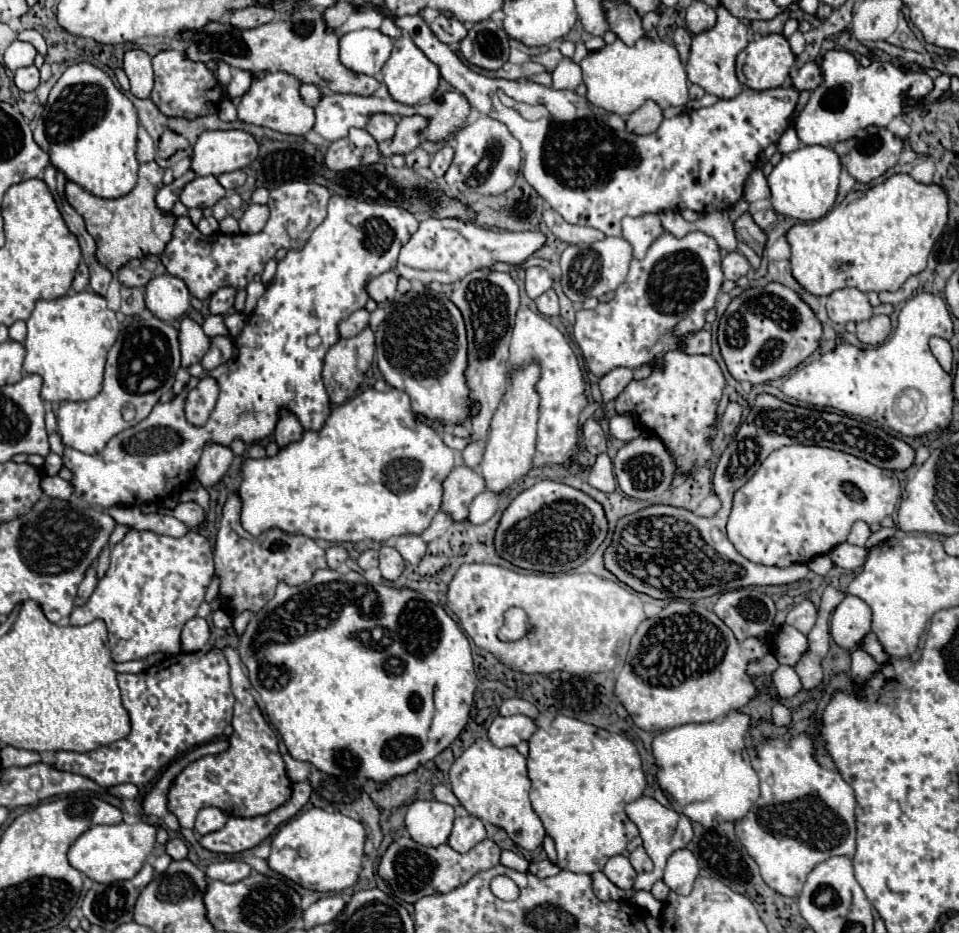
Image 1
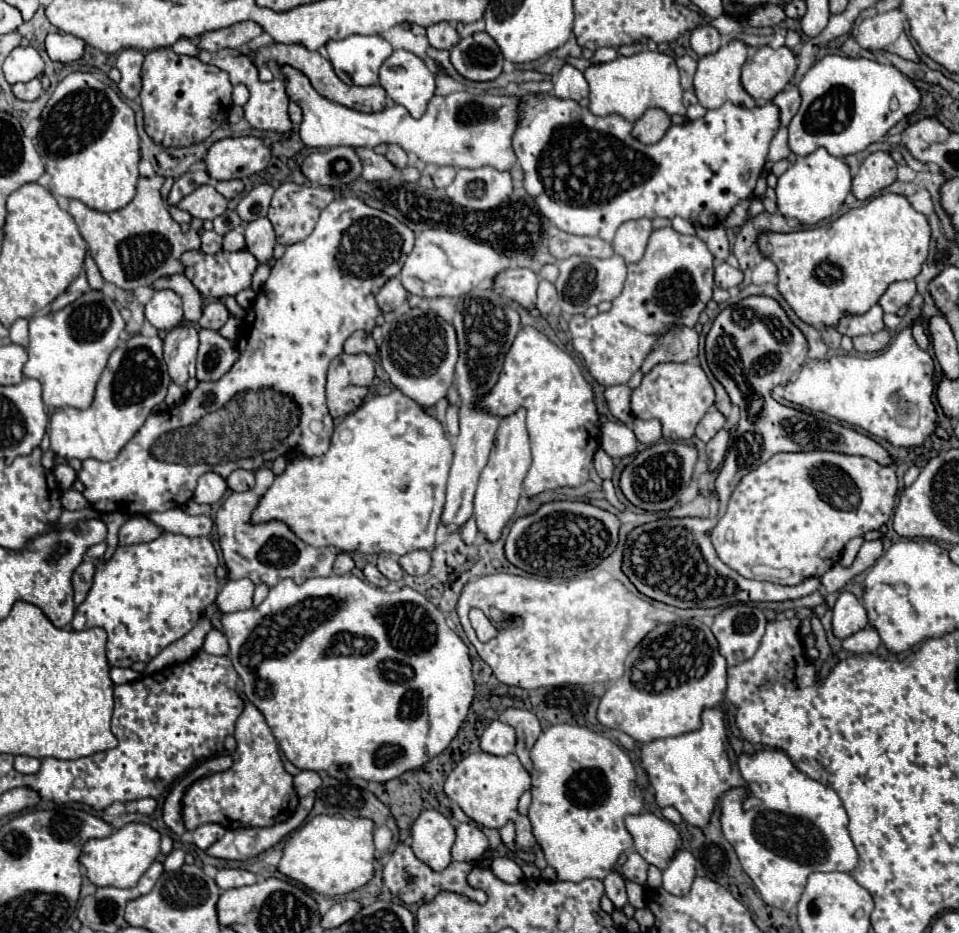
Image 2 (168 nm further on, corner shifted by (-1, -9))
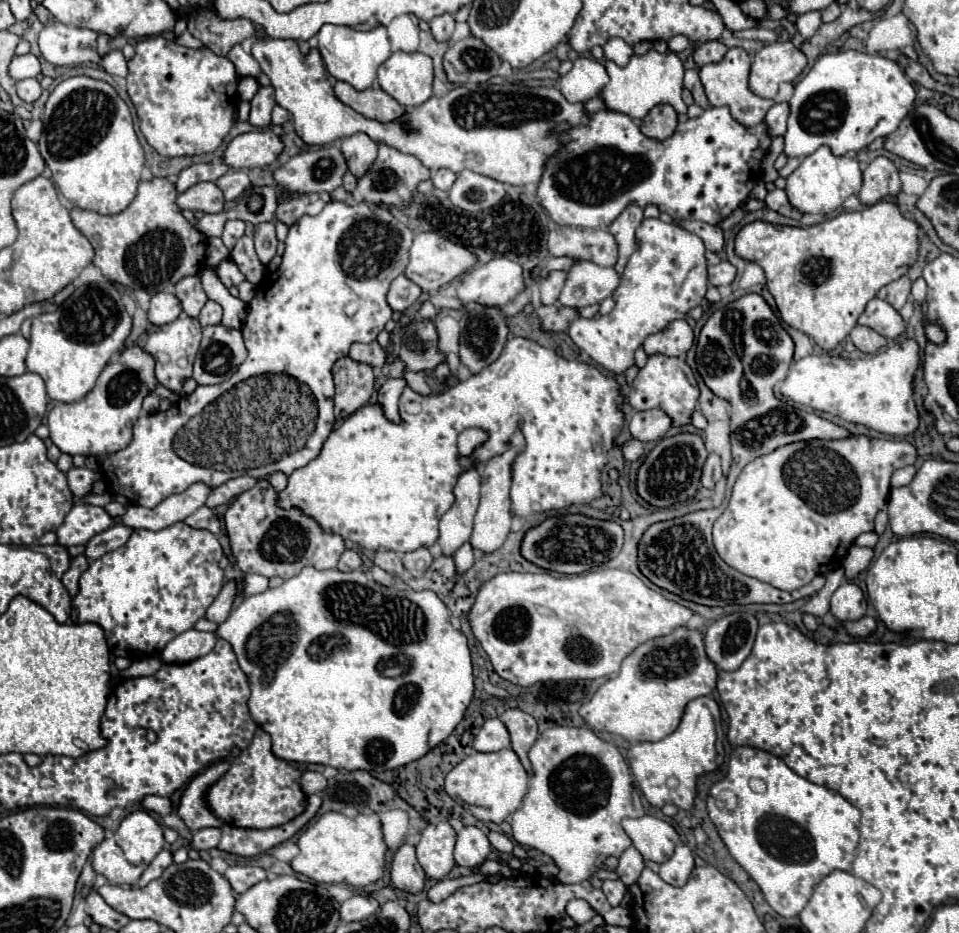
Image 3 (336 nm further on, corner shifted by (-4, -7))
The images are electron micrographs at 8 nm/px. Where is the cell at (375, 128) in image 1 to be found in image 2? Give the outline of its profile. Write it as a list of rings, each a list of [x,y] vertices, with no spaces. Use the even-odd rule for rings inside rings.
[[[379,145],[379,147],[375,147],[375,153],[381,153],[397,171],[401,171],[409,165],[407,153],[399,145]]]

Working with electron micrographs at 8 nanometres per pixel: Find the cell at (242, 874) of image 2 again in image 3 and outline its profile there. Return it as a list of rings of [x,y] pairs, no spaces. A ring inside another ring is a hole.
[[[234,865],[234,867],[226,869],[224,877],[232,885],[234,893],[244,893],[252,885],[266,879],[266,871],[260,867],[250,867],[250,865]]]

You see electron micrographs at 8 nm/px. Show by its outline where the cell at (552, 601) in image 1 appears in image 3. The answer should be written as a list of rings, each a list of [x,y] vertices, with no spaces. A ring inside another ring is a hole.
[[[606,563],[578,575],[559,573],[557,576],[555,571],[544,569],[540,573],[500,573],[482,583],[468,613],[468,621],[474,637],[484,647],[494,671],[502,679],[514,685],[530,687],[546,681],[610,677],[620,671],[622,659],[638,645],[672,633],[676,627],[686,625],[692,617],[688,607],[668,601],[660,593],[648,589],[636,575],[604,565]]]

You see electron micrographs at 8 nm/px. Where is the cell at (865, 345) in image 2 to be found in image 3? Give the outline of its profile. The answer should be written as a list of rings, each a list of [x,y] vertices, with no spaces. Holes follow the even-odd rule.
[[[856,325],[850,333],[850,339],[852,343],[862,351],[862,353],[874,353],[882,347],[886,347],[886,337],[882,337],[880,333],[876,333],[874,329],[870,327],[862,327],[862,325]]]

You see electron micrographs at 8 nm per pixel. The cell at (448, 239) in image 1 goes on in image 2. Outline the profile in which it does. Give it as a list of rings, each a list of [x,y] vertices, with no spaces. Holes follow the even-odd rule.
[[[427,229],[415,239],[415,247],[409,253],[403,271],[401,283],[411,295],[421,297],[461,297],[481,281],[491,279],[495,273],[509,267],[509,257],[499,249],[493,249],[487,243],[477,243],[465,235]]]

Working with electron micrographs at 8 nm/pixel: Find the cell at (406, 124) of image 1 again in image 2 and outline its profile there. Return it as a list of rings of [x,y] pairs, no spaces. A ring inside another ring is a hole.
[[[361,147],[361,149],[355,149],[355,151],[357,151],[357,155],[363,163],[363,171],[361,171],[363,181],[373,183],[373,181],[379,181],[379,179],[391,179],[395,175],[395,167],[383,155],[377,155],[369,147]]]

